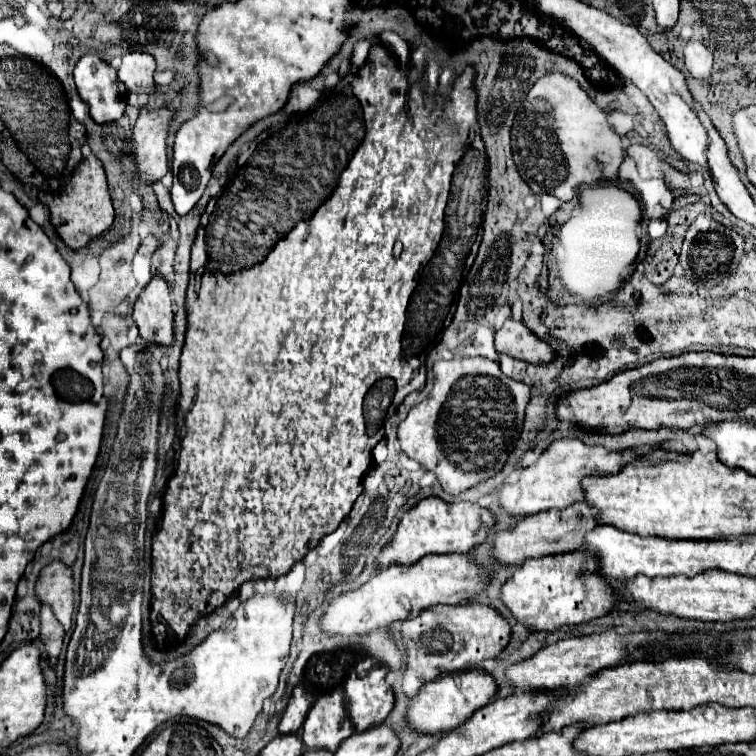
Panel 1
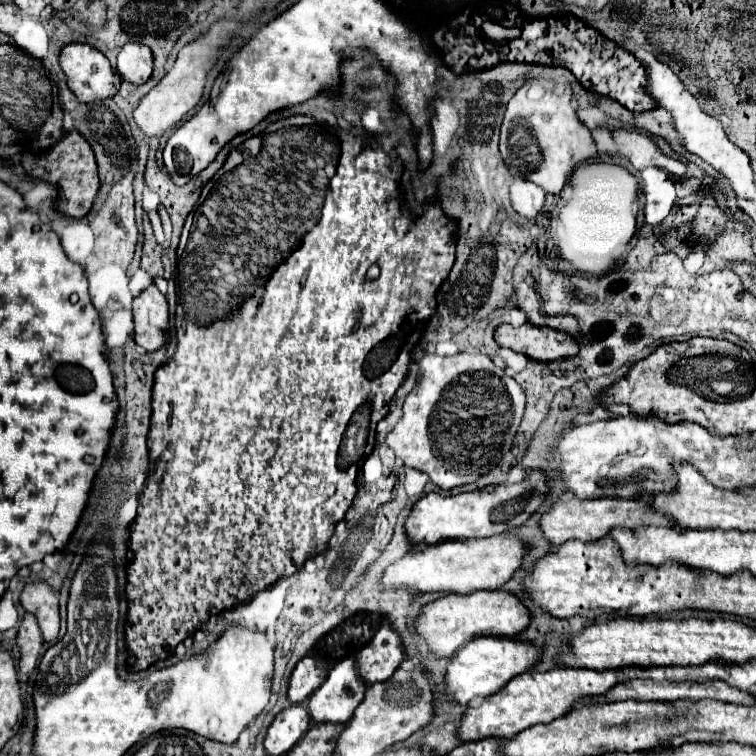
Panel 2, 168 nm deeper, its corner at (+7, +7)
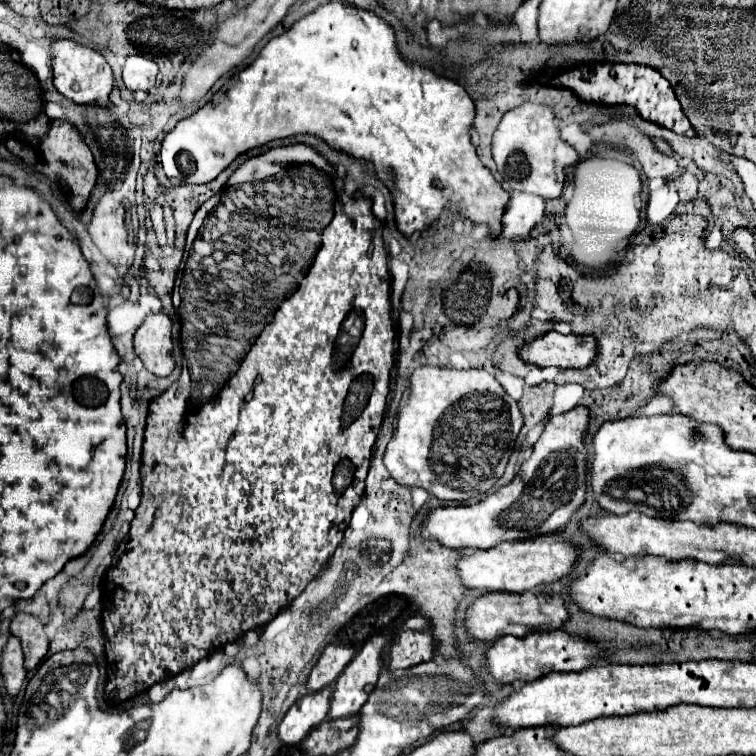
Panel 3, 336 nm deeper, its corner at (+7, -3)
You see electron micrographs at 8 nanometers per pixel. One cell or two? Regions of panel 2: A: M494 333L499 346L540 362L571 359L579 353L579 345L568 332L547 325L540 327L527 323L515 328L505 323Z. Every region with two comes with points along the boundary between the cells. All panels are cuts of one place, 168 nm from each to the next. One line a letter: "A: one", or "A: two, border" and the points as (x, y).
A: one

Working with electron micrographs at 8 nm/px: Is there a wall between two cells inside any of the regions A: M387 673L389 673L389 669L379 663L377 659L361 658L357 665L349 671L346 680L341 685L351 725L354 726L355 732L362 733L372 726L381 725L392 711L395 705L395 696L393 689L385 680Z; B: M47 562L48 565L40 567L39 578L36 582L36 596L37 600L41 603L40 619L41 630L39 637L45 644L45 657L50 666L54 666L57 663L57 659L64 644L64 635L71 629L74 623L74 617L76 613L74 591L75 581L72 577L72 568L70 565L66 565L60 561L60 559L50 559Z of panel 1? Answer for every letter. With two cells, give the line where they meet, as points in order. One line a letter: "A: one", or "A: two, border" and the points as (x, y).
A: one
B: two, border (41, 604), (45, 603), (50, 607), (55, 618), (66, 631)

